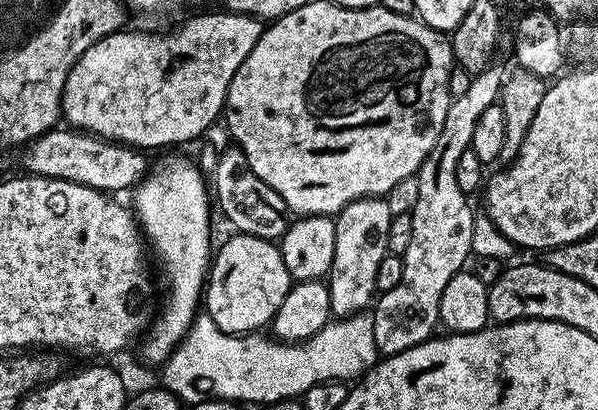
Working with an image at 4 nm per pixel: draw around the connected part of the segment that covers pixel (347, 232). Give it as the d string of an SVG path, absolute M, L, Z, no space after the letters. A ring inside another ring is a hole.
M363 197L336 215L333 262L327 275L332 315L346 318L366 311L375 298L377 267L388 255L389 226L393 216L386 199ZM367 307L367 308L366 308Z

